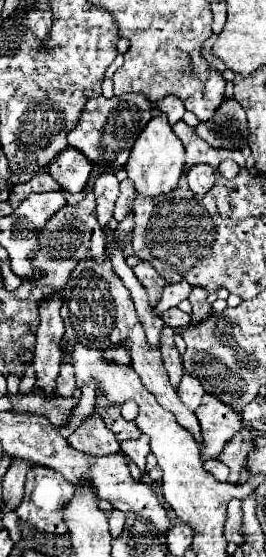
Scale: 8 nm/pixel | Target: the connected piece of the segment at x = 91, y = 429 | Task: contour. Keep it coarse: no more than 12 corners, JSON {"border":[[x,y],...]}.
{"border":[[98,414],[68,436],[84,454],[120,452],[118,440]]}

